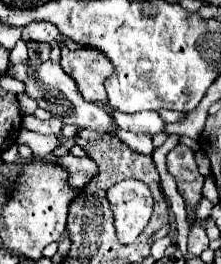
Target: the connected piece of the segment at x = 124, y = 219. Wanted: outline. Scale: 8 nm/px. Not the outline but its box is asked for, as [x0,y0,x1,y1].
[107,179,153,243]

